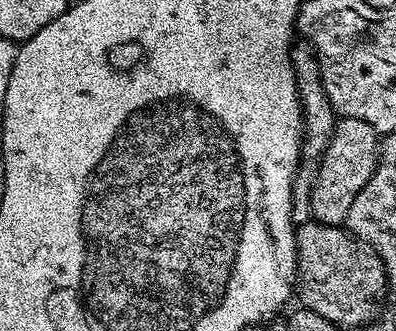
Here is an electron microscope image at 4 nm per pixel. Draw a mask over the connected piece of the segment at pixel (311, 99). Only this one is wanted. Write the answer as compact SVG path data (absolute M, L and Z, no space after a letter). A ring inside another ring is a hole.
M295 44L291 47L291 67L295 73L295 83L299 93L299 108L301 111L301 153L299 155L299 169L295 172L293 183L293 201L291 201L291 221L298 224L312 221L311 189L319 171L325 148L329 148L329 140L335 131L337 115L325 96L325 88L321 80L319 62L307 44Z

